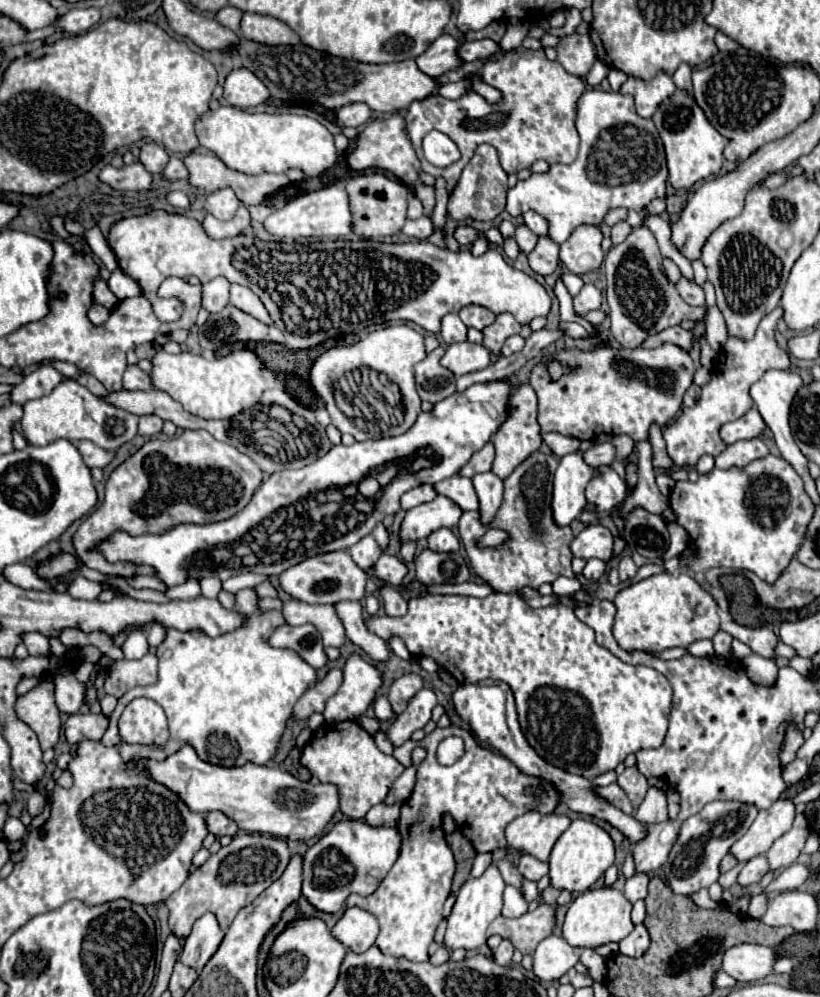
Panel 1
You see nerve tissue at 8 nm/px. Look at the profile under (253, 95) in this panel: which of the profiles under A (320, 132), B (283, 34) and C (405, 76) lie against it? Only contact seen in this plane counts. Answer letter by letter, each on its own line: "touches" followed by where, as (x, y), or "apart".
A: touches (233, 105)
B: apart
C: touches (259, 79)

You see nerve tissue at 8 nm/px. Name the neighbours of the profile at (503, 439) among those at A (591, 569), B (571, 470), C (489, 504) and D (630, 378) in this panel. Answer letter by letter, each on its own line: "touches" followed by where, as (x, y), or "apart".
A: apart
B: apart
C: touches (496, 475)
D: touches (537, 406)

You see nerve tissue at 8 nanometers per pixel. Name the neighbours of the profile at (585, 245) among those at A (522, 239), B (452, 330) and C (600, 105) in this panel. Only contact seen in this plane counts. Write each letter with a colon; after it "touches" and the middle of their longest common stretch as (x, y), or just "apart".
A: apart
B: apart
C: touches (578, 227)

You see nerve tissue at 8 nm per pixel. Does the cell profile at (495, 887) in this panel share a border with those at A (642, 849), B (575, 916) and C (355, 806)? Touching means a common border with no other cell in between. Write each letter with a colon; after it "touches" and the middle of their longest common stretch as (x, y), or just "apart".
A: apart
B: apart
C: apart

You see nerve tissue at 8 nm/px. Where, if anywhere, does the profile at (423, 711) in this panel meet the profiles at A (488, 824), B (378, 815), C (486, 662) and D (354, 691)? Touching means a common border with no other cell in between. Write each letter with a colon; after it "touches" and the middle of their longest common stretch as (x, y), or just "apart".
A: touches (403, 743)
B: apart
C: apart
D: apart

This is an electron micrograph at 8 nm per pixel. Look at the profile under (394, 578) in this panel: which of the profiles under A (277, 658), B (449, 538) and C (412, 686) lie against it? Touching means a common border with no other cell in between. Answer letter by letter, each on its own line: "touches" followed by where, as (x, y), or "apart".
A: apart
B: apart
C: apart

